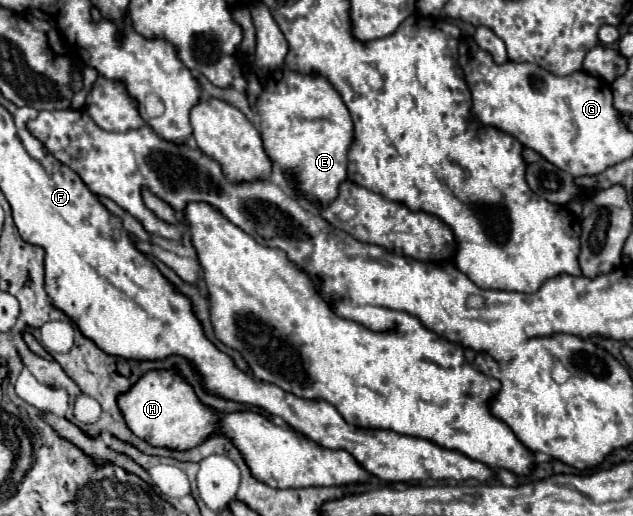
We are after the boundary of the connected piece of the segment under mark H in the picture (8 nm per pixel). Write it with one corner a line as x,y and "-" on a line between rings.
176,368
170,370
150,370
140,376
126,392
118,394
120,412
128,428
148,442
150,446
190,450
202,444
208,436
226,436
242,454
250,474
272,488
304,488
304,486
344,486
344,484
364,484
372,474
354,460
346,450
328,450
314,440
278,426
266,416
254,410
240,410
222,414
206,404
202,404
194,388
182,378

